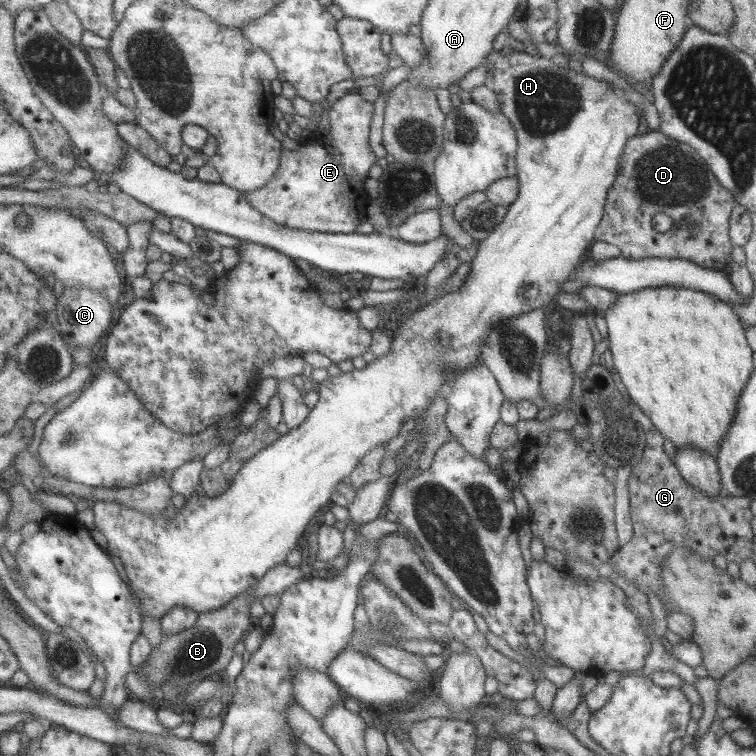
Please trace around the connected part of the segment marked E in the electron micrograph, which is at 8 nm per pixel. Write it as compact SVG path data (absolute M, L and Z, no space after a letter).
M356 91L338 98L329 111L331 139L323 139L316 133L314 142L303 141L299 150L284 148L276 177L267 186L247 192L246 198L256 210L288 228L333 234L357 232L359 223L366 220L367 202L371 199L365 190L365 180L369 178L371 166L377 164L377 153L372 149L370 139L375 113L375 101L364 100Z

